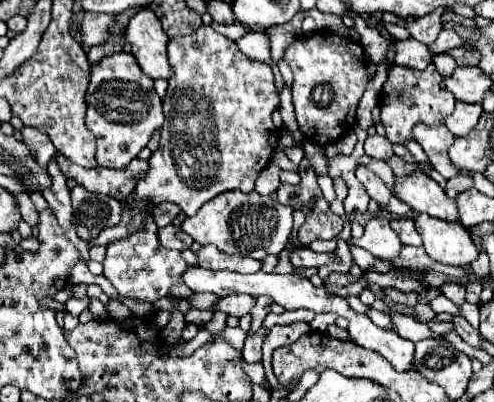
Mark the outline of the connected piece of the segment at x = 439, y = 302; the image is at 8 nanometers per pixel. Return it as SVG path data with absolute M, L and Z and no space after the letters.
M444 294L436 296L436 298L430 302L430 306L432 306L432 310L434 310L436 314L448 312L448 314L452 314L452 316L460 316L460 306L456 306L454 302L450 302Z

